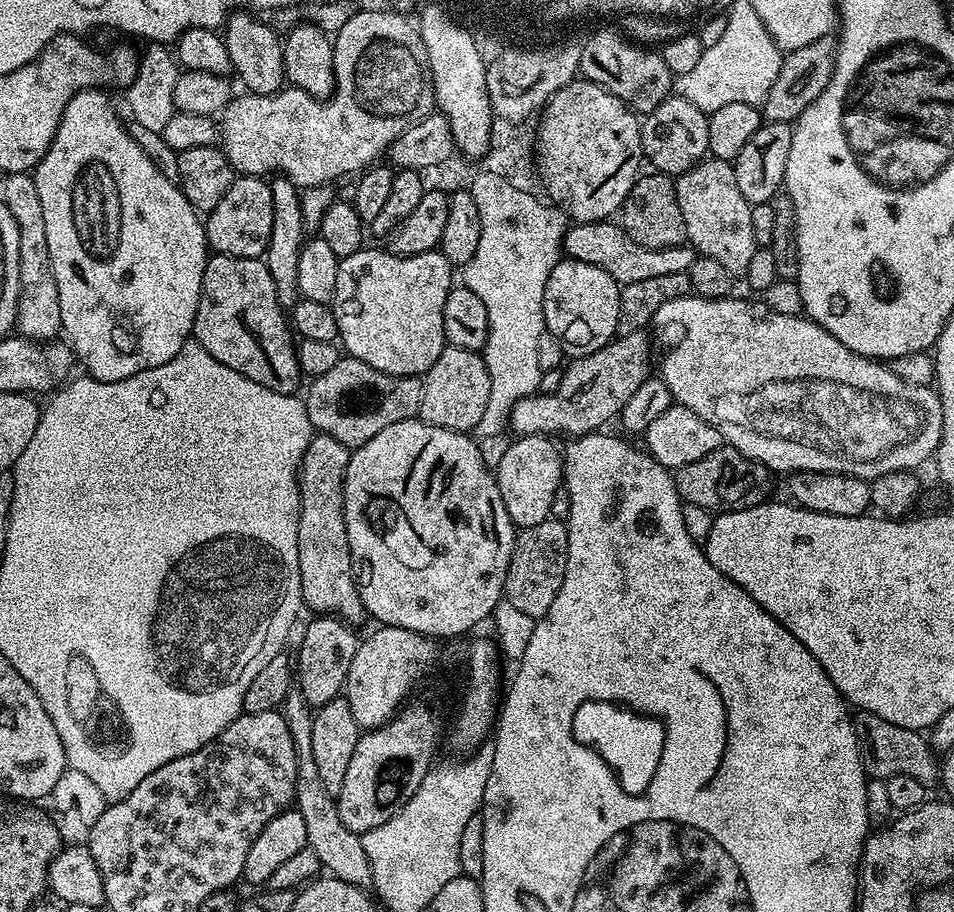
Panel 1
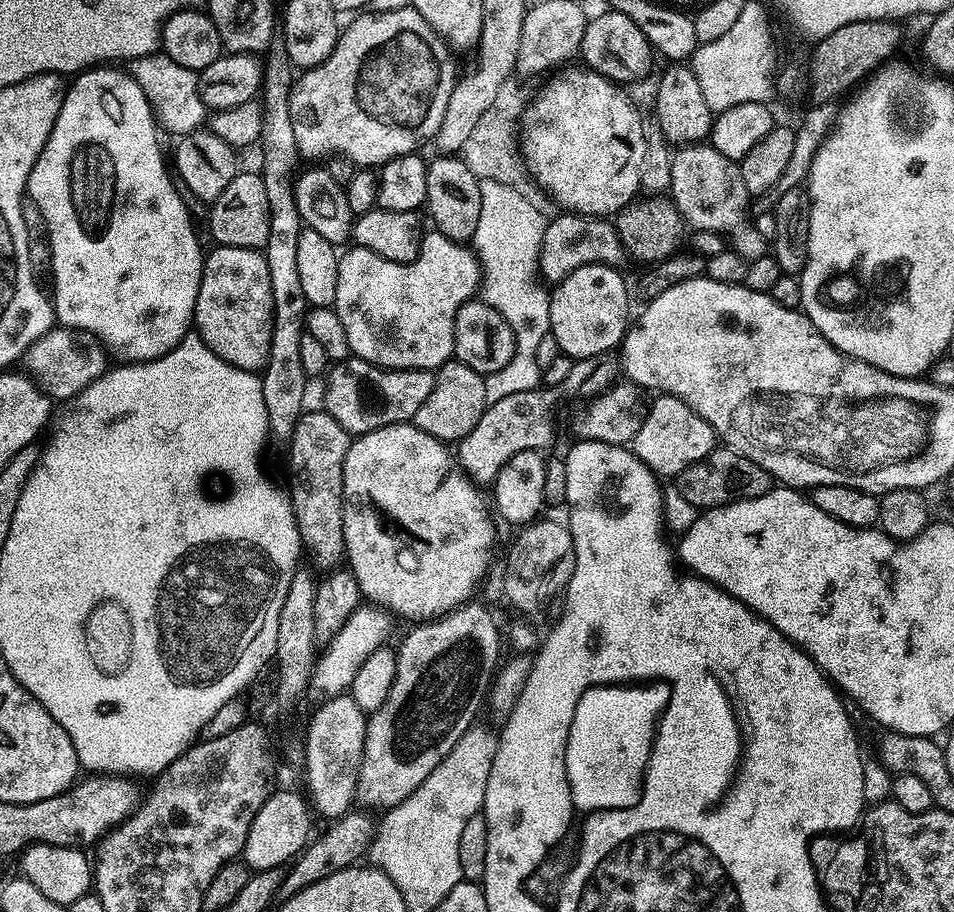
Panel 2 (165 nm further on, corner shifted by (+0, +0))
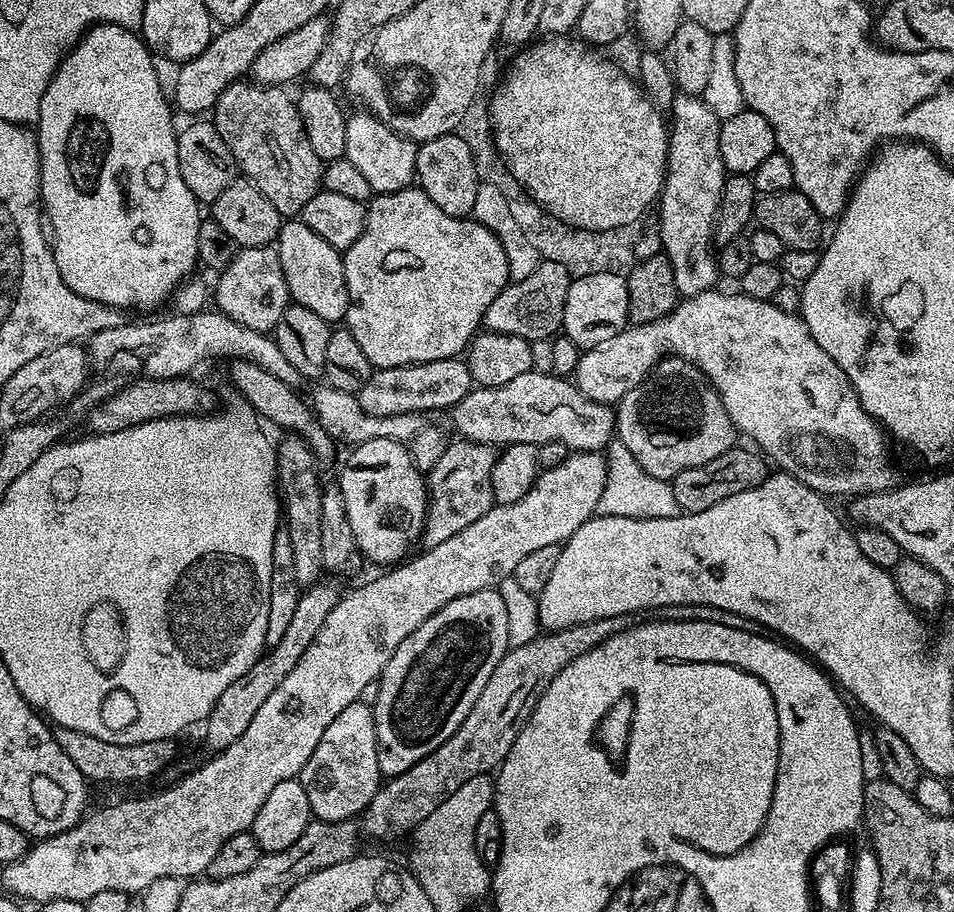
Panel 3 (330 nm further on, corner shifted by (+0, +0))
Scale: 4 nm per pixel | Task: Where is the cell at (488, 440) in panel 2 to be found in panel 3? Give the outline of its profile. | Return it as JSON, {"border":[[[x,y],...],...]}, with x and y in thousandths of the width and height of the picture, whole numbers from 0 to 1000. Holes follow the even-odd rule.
{"border":[[[478,480],[471,486],[468,498],[448,519],[449,561],[444,565],[442,596],[444,601],[459,599],[468,590],[476,590],[493,572],[501,572],[505,564],[518,556],[516,546],[516,512],[522,499],[514,487],[502,487],[496,482]]]}

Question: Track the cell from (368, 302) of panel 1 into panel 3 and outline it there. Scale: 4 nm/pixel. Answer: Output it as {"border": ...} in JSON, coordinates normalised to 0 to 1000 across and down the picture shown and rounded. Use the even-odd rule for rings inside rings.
{"border":[[[438,204],[391,214],[385,225],[385,230],[382,251],[375,265],[371,265],[371,270],[367,270],[360,277],[363,314],[365,315],[365,345],[363,348],[365,364],[371,366],[375,379],[379,379],[379,388],[384,388],[391,405],[423,404],[428,399],[445,399],[447,397],[459,397],[463,393],[473,390],[481,391],[506,356],[509,336],[514,336],[514,331],[518,331],[518,327],[522,327],[524,319],[535,310],[530,276],[527,274],[526,265],[509,248],[496,239],[463,235],[463,230],[459,230],[459,226],[455,226],[455,221],[451,221],[451,217]]]}

